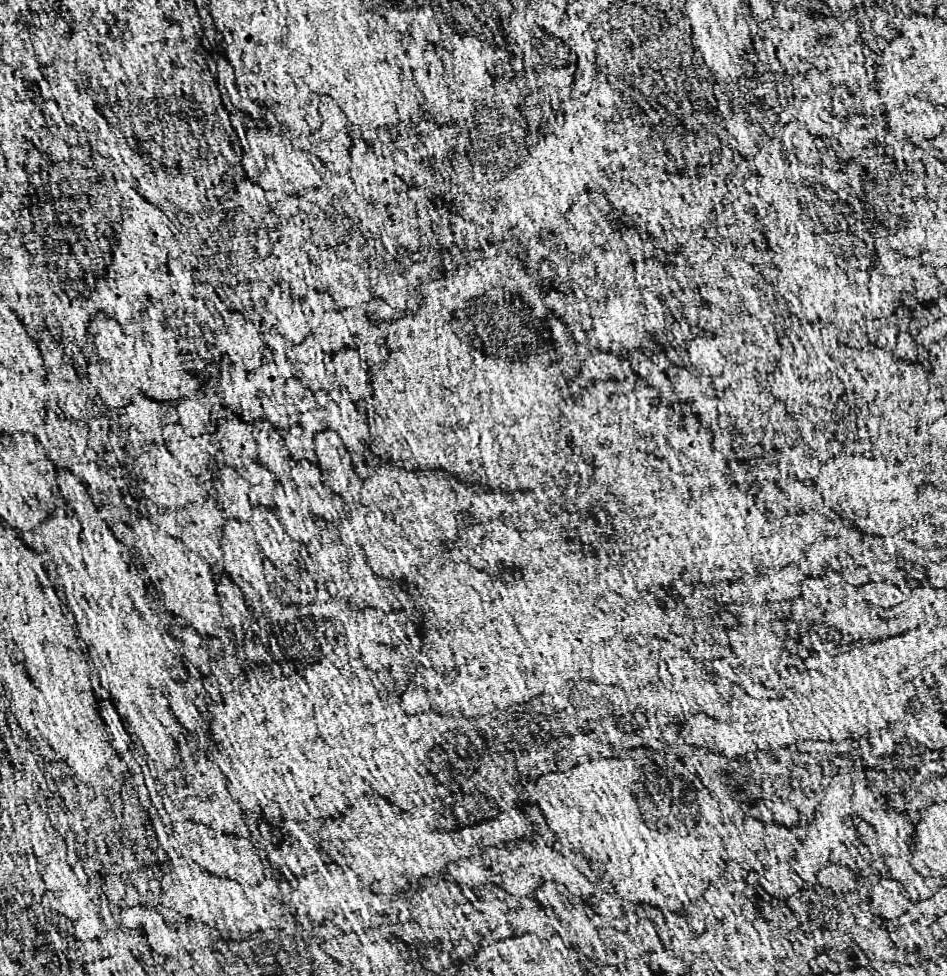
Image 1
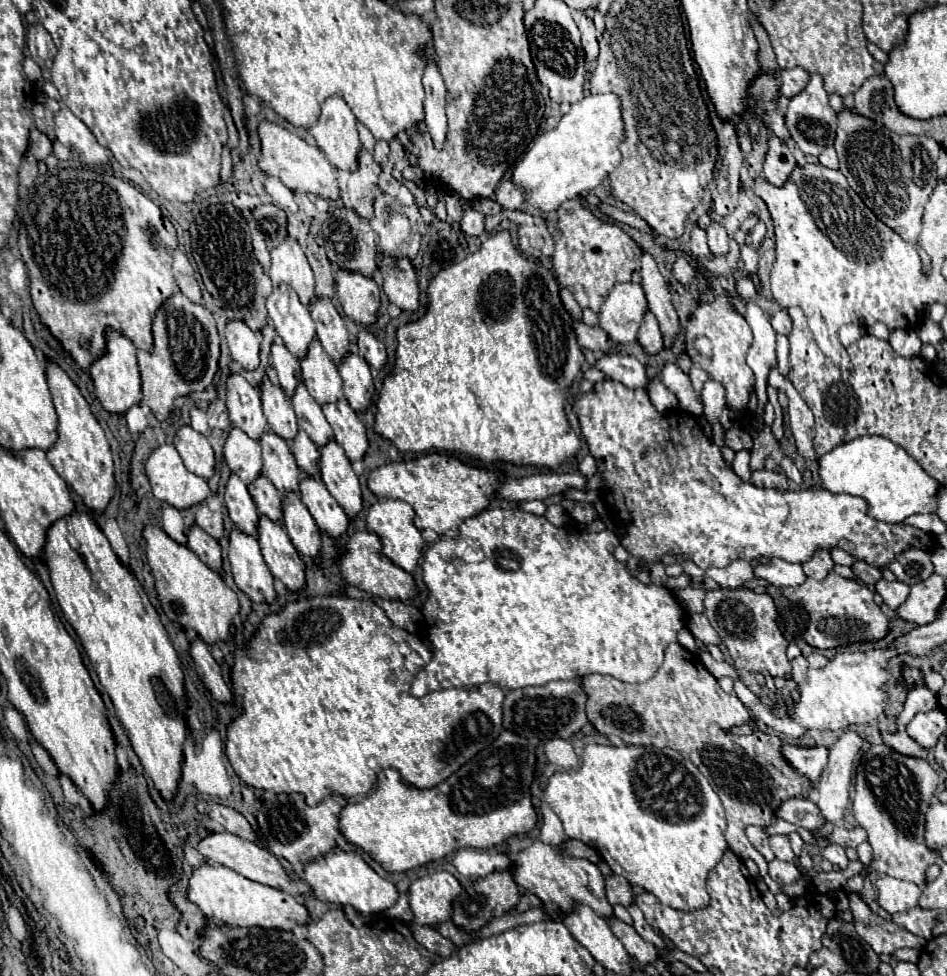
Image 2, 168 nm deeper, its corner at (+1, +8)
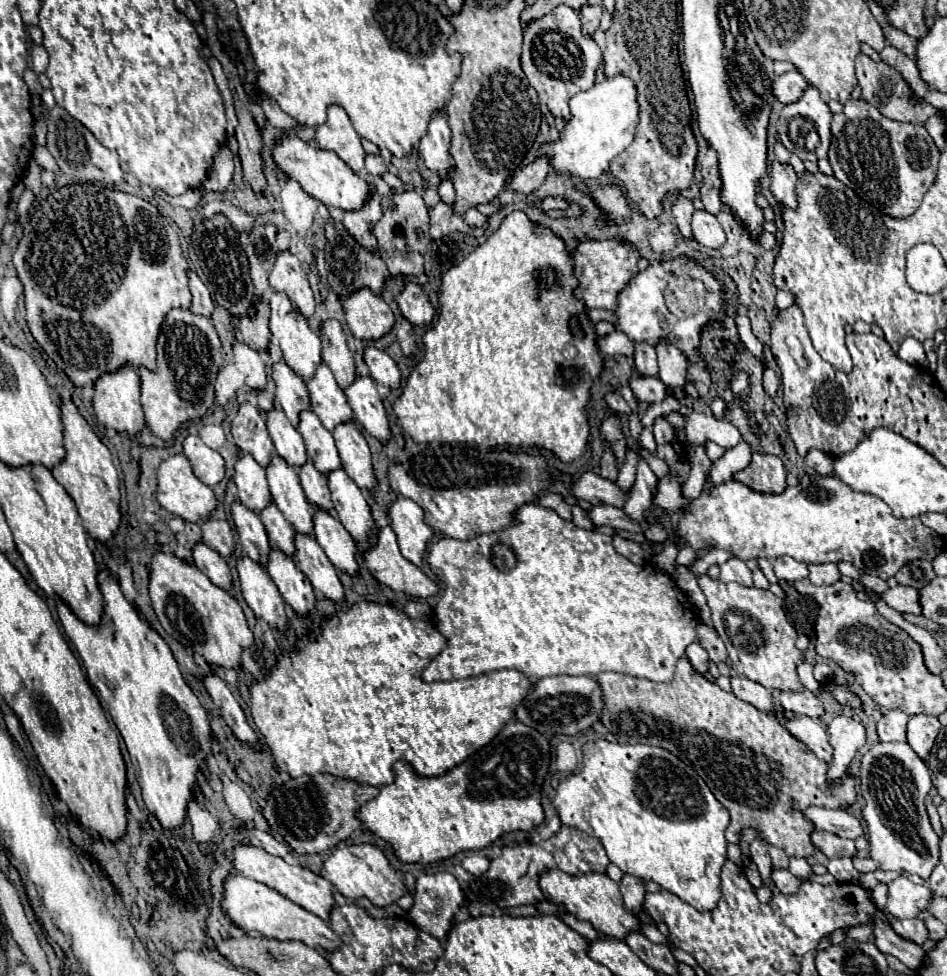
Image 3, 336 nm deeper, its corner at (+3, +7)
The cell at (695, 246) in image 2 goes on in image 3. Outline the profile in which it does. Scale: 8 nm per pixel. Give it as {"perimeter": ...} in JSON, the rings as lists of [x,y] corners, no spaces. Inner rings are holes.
{"perimeter":[[[674,195],[674,197],[672,197],[672,213],[674,213],[674,221],[676,221],[680,233],[690,239],[690,237],[692,237],[690,219],[692,219],[692,213],[694,213],[692,201],[686,199],[684,195]]]}

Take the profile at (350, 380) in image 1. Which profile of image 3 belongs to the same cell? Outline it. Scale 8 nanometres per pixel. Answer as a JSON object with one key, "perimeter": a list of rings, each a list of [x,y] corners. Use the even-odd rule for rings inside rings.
{"perimeter":[[[356,377],[356,381],[344,393],[354,411],[356,423],[386,445],[390,441],[390,425],[382,399],[376,391],[376,383],[370,377]]]}

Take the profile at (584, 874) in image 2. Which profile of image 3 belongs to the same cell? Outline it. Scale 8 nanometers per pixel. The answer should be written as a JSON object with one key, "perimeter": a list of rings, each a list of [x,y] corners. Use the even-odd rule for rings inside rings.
{"perimeter":[[[552,869],[552,871],[546,871],[540,875],[540,889],[546,893],[546,897],[550,901],[562,905],[568,913],[576,915],[578,919],[590,921],[594,925],[594,929],[602,931],[608,937],[624,939],[628,933],[640,929],[640,917],[624,907],[620,889],[608,875],[588,873],[588,875],[572,877],[568,873]]]}

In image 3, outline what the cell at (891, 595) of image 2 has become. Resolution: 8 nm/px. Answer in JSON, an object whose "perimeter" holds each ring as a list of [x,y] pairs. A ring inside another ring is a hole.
{"perimeter":[[[898,585],[894,589],[888,589],[884,595],[886,603],[900,611],[900,613],[912,613],[912,615],[922,615],[922,609],[920,609],[920,593],[912,587],[904,587],[904,585]]]}

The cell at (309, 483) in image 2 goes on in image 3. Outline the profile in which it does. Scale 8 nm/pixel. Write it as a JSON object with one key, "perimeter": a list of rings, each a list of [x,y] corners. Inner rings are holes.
{"perimeter":[[[314,507],[314,509],[316,509],[314,537],[316,537],[318,545],[324,549],[330,563],[338,571],[344,571],[344,573],[356,577],[358,575],[358,561],[356,561],[354,539],[350,537],[350,533],[342,527],[342,523],[334,515],[330,515],[318,507]]]}

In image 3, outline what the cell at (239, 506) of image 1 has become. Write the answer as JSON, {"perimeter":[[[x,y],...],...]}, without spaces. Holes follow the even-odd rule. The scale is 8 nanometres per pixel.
{"perimeter":[[[242,503],[232,505],[232,519],[236,525],[236,531],[240,535],[240,543],[244,547],[244,553],[266,569],[268,555],[270,555],[270,541],[264,531],[264,525],[256,513],[252,513]]]}

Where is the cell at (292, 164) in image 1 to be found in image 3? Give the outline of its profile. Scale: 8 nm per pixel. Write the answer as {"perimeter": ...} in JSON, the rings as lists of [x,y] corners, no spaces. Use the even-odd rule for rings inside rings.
{"perimeter":[[[282,137],[274,147],[274,161],[282,171],[298,181],[306,193],[316,197],[328,207],[338,207],[344,211],[356,211],[364,207],[364,201],[370,197],[370,183],[356,175],[336,153],[316,149],[312,143],[304,143],[298,137]]]}

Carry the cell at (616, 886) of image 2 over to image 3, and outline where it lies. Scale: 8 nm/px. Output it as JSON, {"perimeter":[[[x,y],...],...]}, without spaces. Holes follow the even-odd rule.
{"perimeter":[[[624,875],[622,883],[620,883],[620,891],[622,891],[622,897],[624,897],[626,909],[640,913],[642,903],[644,903],[644,895],[646,895],[644,879],[634,877],[634,875]]]}

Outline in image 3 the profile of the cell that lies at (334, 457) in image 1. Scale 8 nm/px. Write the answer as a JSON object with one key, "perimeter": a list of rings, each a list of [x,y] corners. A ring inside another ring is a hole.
{"perimeter":[[[338,469],[328,475],[328,487],[338,519],[344,525],[344,529],[352,535],[356,543],[368,541],[374,521],[358,485],[344,473],[344,469]]]}

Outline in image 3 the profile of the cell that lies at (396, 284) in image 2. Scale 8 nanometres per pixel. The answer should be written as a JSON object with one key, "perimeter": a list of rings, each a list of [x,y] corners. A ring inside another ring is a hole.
{"perimeter":[[[408,283],[404,287],[404,291],[398,295],[398,305],[400,305],[402,315],[412,325],[418,325],[418,327],[428,327],[436,313],[428,301],[428,295],[416,283]]]}

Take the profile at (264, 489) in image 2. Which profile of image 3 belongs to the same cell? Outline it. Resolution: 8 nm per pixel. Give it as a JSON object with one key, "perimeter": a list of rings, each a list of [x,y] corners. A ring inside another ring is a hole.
{"perimeter":[[[272,503],[268,509],[264,509],[260,513],[260,519],[266,527],[266,533],[268,533],[268,539],[270,539],[270,545],[280,549],[282,553],[286,553],[288,557],[294,555],[296,547],[294,547],[294,535],[296,531],[292,529],[292,525],[284,519],[284,515],[280,513],[280,509]]]}

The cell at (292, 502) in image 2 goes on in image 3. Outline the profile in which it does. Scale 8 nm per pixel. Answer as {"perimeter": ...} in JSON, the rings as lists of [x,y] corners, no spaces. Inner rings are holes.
{"perimeter":[[[296,535],[296,555],[300,571],[310,579],[318,595],[340,603],[344,599],[344,589],[338,579],[334,565],[328,561],[322,547],[316,543],[314,535]]]}

